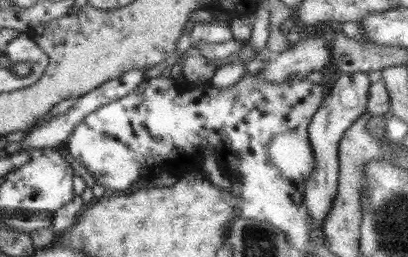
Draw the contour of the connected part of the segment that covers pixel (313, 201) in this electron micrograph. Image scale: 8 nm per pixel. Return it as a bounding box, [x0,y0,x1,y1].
[303,73,371,231]

